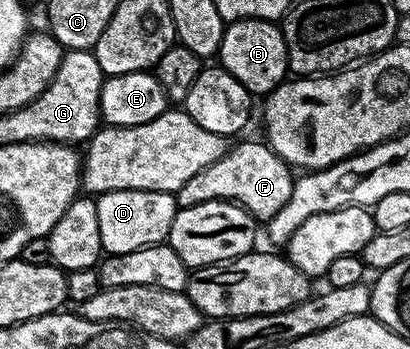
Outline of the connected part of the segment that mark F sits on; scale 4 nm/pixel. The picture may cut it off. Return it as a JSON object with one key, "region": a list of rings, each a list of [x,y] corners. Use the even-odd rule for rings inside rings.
{"region":[[[258,141],[240,142],[235,149],[233,146],[220,160],[212,163],[212,167],[204,167],[200,175],[192,175],[192,179],[188,179],[188,183],[184,183],[176,195],[179,206],[187,209],[196,203],[235,201],[243,205],[255,219],[274,217],[276,211],[288,203],[296,177],[291,166],[280,159],[280,155],[272,152],[269,145]]]}

